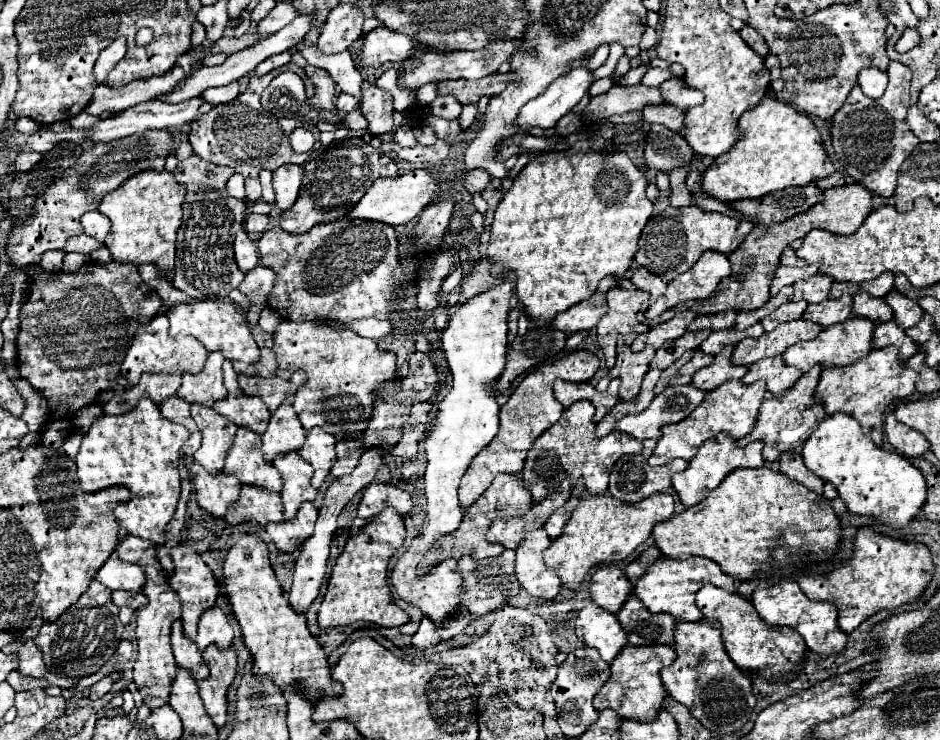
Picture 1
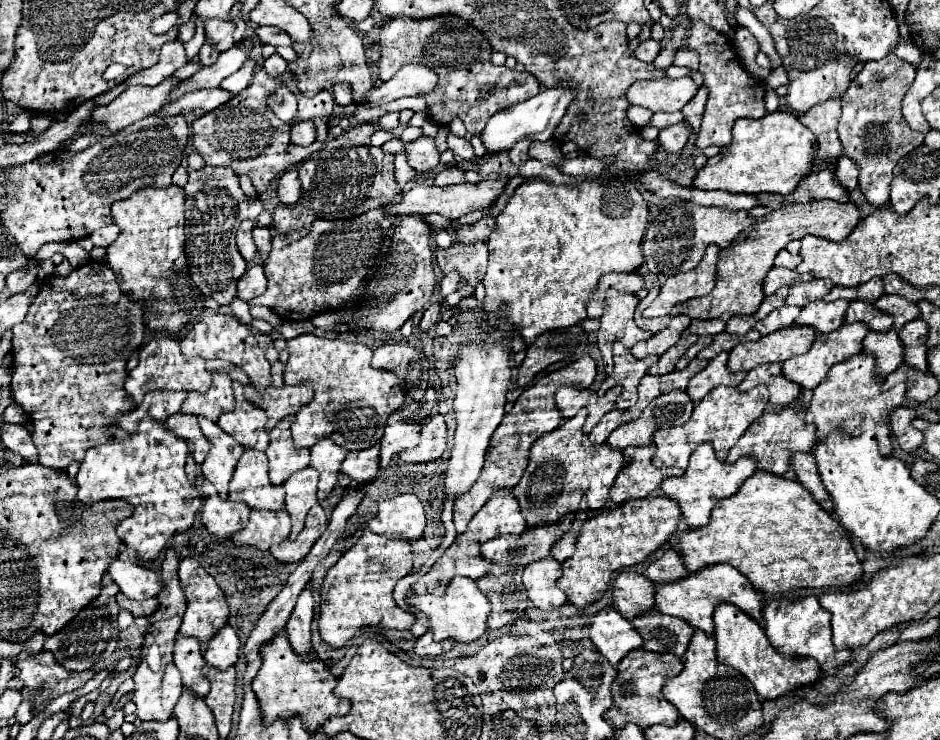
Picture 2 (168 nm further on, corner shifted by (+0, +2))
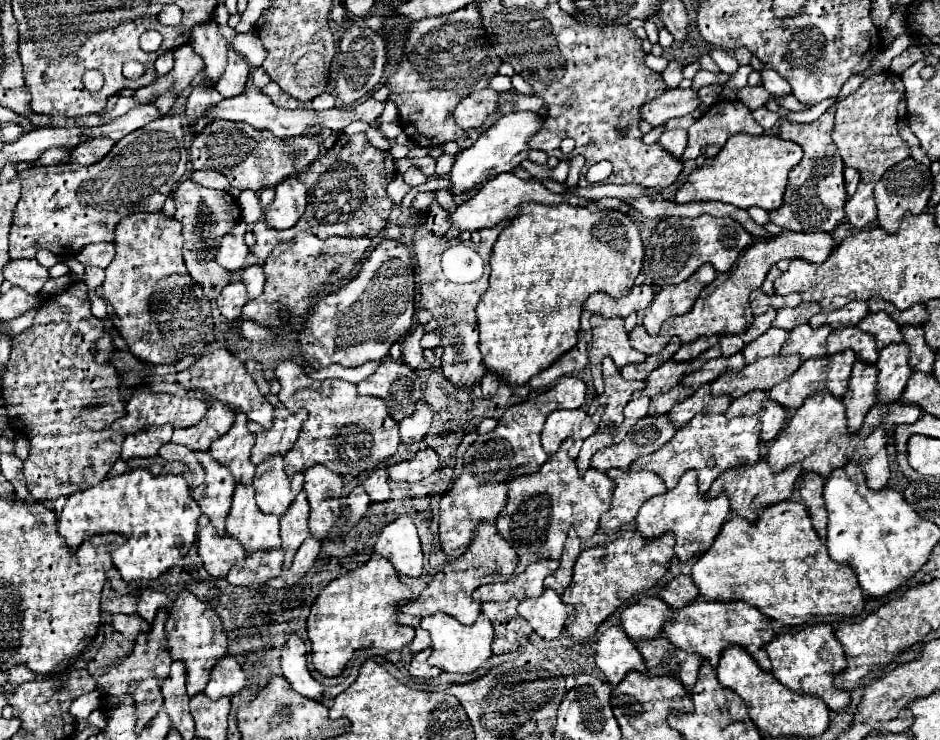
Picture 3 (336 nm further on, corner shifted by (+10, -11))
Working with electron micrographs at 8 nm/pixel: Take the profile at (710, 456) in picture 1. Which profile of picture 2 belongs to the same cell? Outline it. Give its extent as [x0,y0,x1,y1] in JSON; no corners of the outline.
[660,443,756,529]

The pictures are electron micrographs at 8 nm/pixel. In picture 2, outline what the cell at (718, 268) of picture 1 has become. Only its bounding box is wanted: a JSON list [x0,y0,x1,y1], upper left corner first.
[646,245,720,317]

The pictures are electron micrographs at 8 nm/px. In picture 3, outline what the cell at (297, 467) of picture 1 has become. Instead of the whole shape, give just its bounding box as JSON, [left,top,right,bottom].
[280,490,310,568]

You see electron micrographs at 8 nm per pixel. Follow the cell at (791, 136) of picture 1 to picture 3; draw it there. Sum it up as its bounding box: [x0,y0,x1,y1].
[674,134,802,212]

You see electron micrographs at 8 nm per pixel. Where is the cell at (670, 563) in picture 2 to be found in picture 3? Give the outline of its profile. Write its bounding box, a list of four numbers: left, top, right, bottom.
[658,574,698,608]

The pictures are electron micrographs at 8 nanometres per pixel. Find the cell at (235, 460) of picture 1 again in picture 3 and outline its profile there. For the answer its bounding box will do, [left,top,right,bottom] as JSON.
[226,484,280,550]

